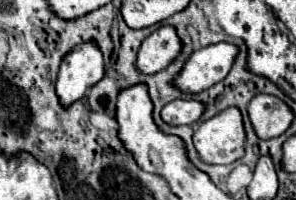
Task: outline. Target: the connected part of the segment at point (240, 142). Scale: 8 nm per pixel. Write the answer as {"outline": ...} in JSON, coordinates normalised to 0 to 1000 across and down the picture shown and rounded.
{"outline":[[[804,540],[682,610],[649,680],[655,740],[696,820],[784,820],[824,780],[824,620]]]}

